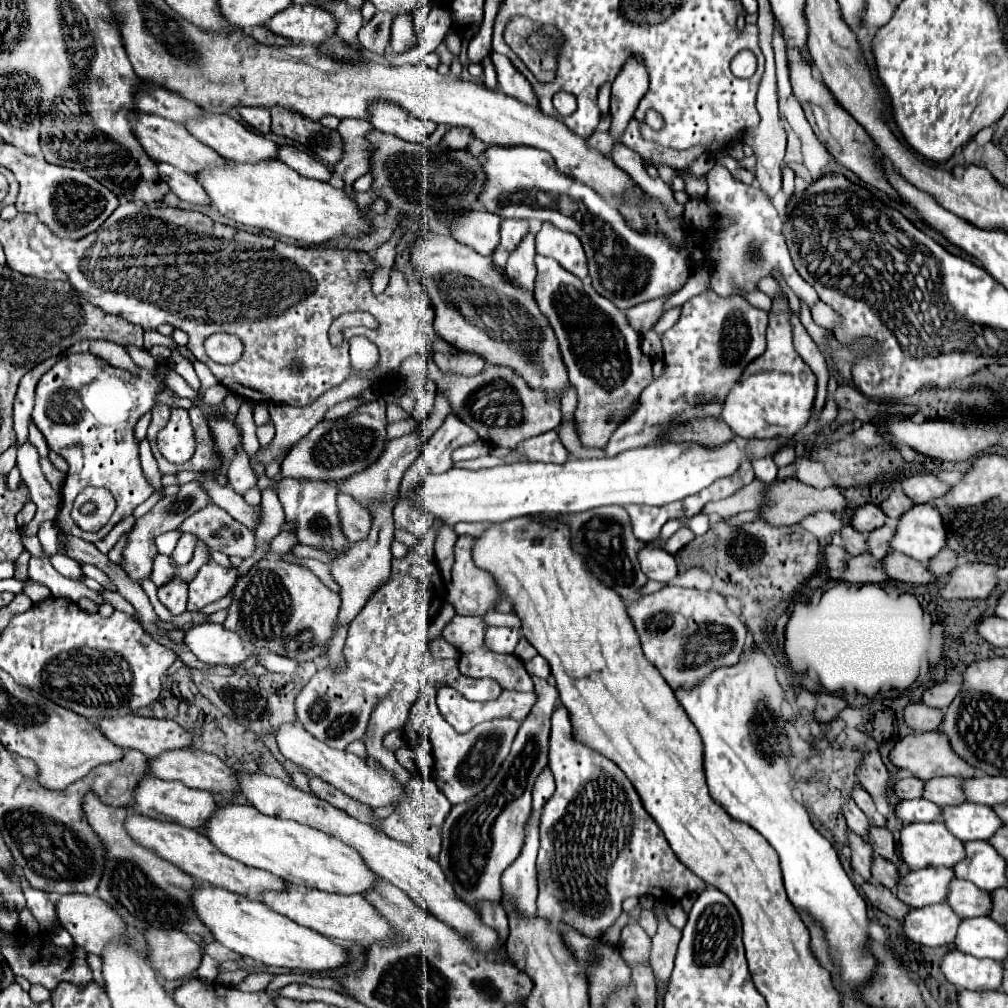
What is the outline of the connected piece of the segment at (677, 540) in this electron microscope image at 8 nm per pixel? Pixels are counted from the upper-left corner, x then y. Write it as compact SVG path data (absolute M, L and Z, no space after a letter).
M683 527L683 529L679 529L677 533L673 533L667 541L663 541L663 547L665 547L667 551L679 551L679 549L683 549L691 539L693 539L693 533L691 533L687 527Z

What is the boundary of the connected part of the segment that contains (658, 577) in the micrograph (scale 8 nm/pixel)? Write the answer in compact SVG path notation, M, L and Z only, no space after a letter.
M647 545L647 547L643 547L643 549L639 551L637 559L639 559L641 571L643 571L649 579L669 583L669 581L677 575L675 557L669 555L667 551L663 551L663 549L657 549L657 547Z

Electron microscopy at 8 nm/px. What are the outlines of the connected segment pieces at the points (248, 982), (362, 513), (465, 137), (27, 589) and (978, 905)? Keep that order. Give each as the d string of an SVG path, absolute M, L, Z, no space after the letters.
M263 971L263 973L251 973L243 983L237 985L237 989L241 989L241 991L263 991L263 989L267 989L267 985L271 983L273 977L275 975L267 973L267 971Z
M339 495L337 505L339 505L339 515L341 515L341 527L345 535L349 537L349 541L351 543L363 541L369 535L371 525L373 525L373 515L369 513L369 509L363 509L349 495Z
M449 129L443 137L445 145L451 149L467 149L471 139L473 137L469 137L469 129Z
M29 578L24 581L24 593L28 595L34 603L43 601L52 595L45 585Z
M953 879L947 903L953 907L953 911L965 919L969 917L981 917L989 915L993 909L993 899L991 893L985 889L979 889L971 881L963 879Z

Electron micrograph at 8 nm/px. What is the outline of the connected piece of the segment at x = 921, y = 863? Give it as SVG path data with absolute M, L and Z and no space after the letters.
M943 821L937 823L911 823L901 831L901 857L909 865L909 869L925 869L925 867L955 867L965 859L965 845L953 833L945 829Z

